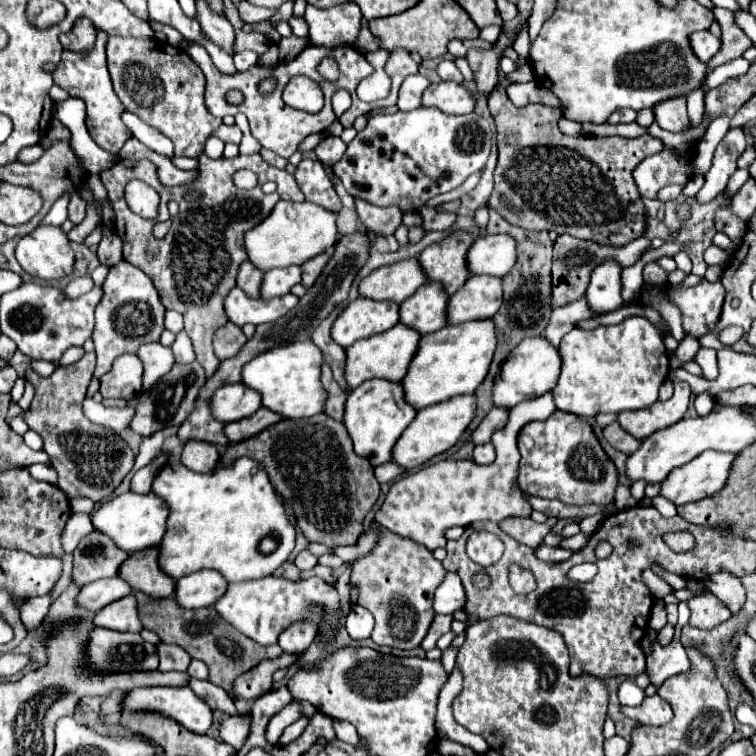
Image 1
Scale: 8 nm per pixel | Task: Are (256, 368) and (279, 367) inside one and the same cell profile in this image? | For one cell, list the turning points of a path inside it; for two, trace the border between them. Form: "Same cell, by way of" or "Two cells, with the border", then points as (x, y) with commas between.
Same cell, by way of (267, 373)

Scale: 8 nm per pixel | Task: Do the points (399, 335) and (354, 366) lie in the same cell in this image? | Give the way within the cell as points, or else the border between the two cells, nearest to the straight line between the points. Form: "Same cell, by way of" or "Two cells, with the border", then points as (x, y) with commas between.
Same cell, by way of (377, 356)

